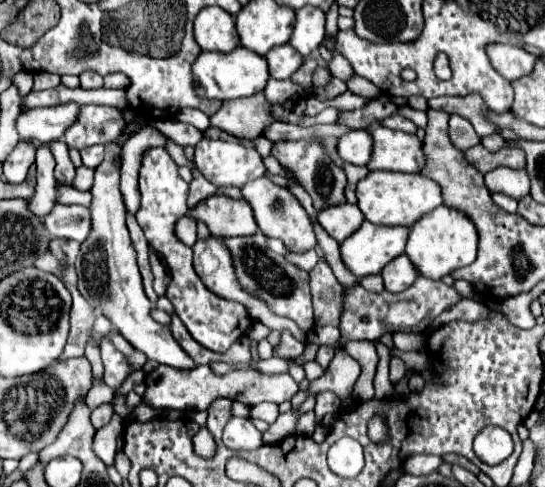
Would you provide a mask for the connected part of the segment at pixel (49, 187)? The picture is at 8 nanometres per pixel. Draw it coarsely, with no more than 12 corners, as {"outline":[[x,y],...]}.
{"outline":[[36,152],[38,184],[28,210],[44,218],[56,204],[54,158]]}

